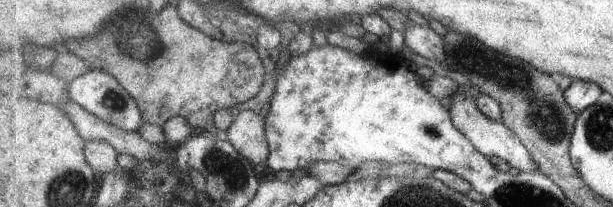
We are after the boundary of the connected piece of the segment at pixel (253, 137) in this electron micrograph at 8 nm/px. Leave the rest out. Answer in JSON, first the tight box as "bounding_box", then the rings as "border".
{"bounding_box":[226,110,270,165],"border":[[[253,110],[241,111],[226,137],[237,151],[255,165],[262,165],[269,159],[270,144],[267,141],[266,118]]]}

